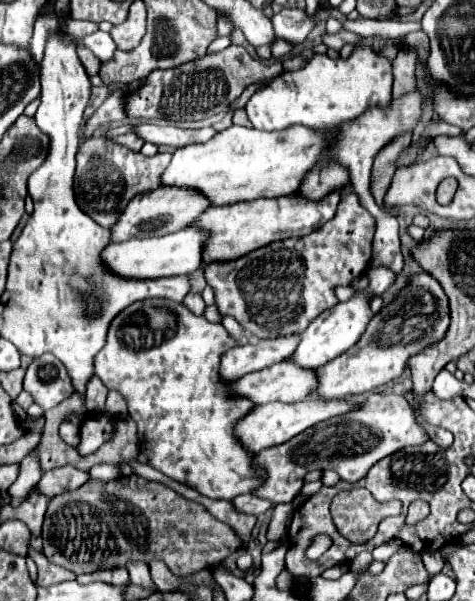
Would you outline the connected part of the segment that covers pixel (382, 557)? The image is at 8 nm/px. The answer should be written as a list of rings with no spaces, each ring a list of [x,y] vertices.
[[[397,541],[383,543],[383,545],[379,545],[379,547],[373,551],[373,559],[375,559],[375,561],[383,561],[383,563],[387,563],[389,557],[391,557],[399,547],[401,547],[401,545],[399,545]]]

